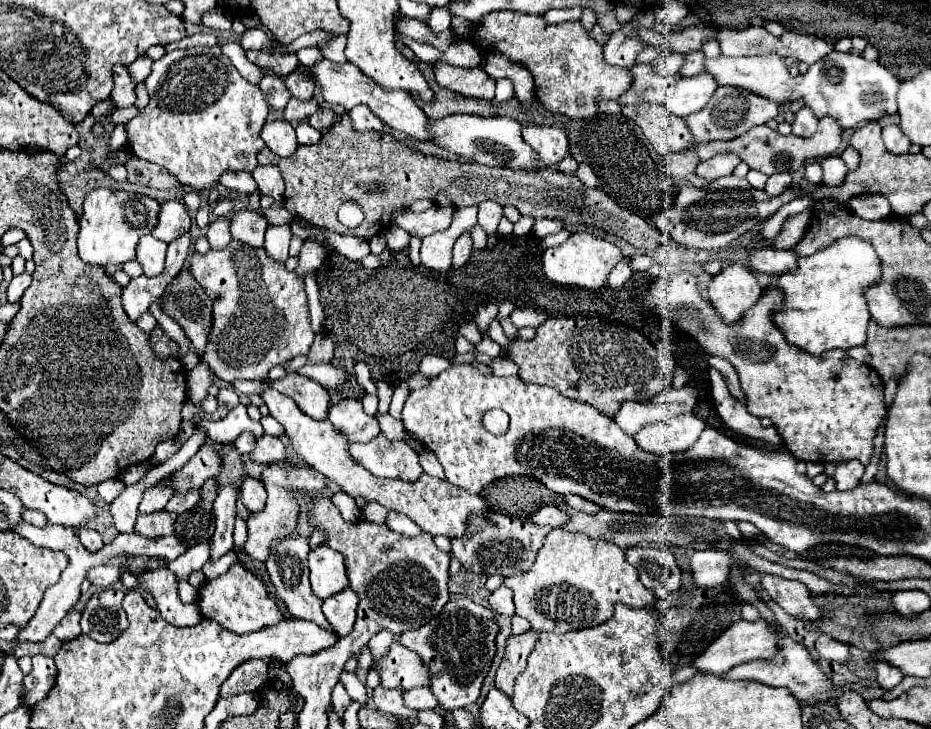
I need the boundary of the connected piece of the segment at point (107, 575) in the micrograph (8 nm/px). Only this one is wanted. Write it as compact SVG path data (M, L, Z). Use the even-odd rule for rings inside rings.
M110 563L110 565L100 565L96 569L91 569L87 573L89 581L98 587L108 587L112 583L118 581L118 565L116 563Z

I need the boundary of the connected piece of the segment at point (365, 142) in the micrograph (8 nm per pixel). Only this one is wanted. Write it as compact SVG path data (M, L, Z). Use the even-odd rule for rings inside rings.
M348 113L342 115L342 119L336 125L326 129L318 143L298 145L296 153L290 157L278 157L268 147L264 147L258 153L258 163L260 165L276 165L280 169L280 173L286 181L284 207L290 211L292 217L300 217L300 219L308 221L310 225L318 225L318 227L324 227L324 229L330 229L336 233L354 235L354 237L360 237L364 241L370 241L370 237L376 233L384 233L390 227L392 215L408 209L410 203L414 203L416 199L430 199L436 205L450 205L450 207L480 205L482 201L492 199L492 201L500 203L502 207L512 205L522 215L530 215L534 219L550 217L550 219L560 219L564 223L584 223L584 225L600 227L600 229L628 241L630 245L646 249L646 251L652 251L662 243L662 239L658 239L658 231L652 229L642 217L638 217L636 213L630 213L628 209L622 209L608 193L604 193L600 189L586 189L586 185L576 175L568 175L568 173L562 173L562 171L550 169L550 167L510 169L510 167L486 167L486 165L478 165L478 163L458 163L458 161L428 157L428 155L422 155L414 149L408 149L404 143L396 141L388 133L382 133L382 135L358 133L352 127ZM350 197L356 197L364 209L364 221L356 229L344 227L336 217L340 203L344 199L350 199Z

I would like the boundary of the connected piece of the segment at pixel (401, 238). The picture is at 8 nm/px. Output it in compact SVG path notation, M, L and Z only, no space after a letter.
M392 225L392 227L388 229L388 247L390 247L392 251L404 249L404 247L408 247L408 243L410 243L410 235L408 235L404 229L400 229L400 227L396 227L396 225Z

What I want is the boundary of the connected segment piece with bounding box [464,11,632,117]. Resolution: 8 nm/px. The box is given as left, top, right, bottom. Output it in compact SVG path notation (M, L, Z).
M498 11L476 21L464 40L472 40L482 51L500 51L508 59L522 63L532 73L536 95L550 113L592 117L598 113L598 99L618 99L632 85L630 69L606 63L602 43L592 39L580 21L548 25L542 15Z

